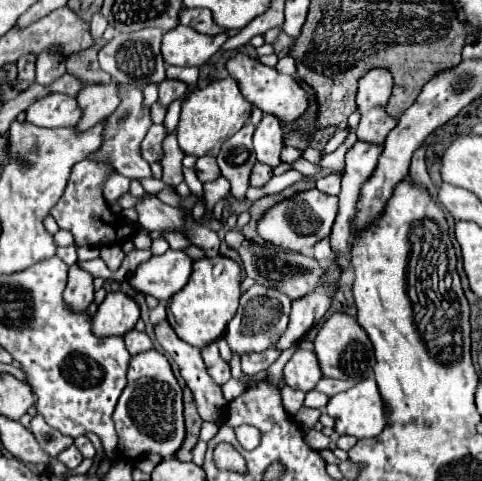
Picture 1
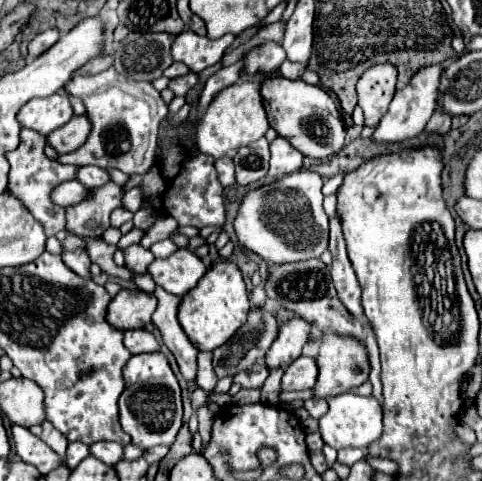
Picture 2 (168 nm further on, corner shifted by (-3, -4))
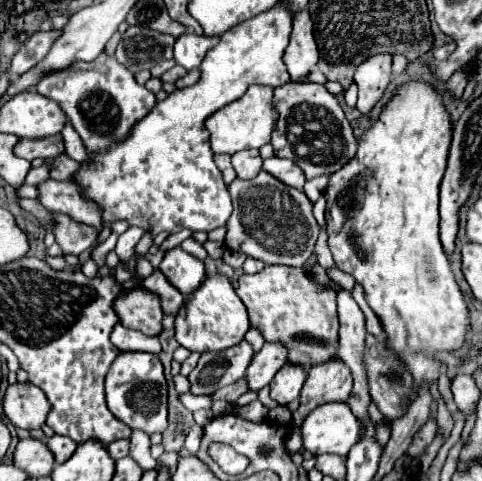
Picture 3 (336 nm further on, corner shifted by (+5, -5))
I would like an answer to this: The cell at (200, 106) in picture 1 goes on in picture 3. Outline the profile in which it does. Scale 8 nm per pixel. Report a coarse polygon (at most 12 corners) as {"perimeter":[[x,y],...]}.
{"perimeter":[[272,86],[246,94],[206,118],[214,154],[270,142]]}

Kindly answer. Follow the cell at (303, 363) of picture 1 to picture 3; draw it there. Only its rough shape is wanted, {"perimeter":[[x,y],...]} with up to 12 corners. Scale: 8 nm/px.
{"perimeter":[[286,364],[270,384],[278,404],[298,398],[306,382],[306,368]]}

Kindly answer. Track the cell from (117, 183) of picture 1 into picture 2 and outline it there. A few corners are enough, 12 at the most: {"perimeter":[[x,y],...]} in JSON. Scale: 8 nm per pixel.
{"perimeter":[[90,165],[78,167],[76,179],[84,187],[100,187],[108,173]]}

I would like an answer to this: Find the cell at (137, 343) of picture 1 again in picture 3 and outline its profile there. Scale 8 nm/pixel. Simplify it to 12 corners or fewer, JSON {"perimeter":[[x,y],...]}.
{"perimeter":[[120,324],[112,344],[122,352],[160,352],[156,336],[140,334]]}

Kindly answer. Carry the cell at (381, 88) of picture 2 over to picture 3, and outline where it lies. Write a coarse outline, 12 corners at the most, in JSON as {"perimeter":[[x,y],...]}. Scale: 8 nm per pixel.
{"perimeter":[[390,54],[358,66],[356,108],[368,114],[390,84]]}

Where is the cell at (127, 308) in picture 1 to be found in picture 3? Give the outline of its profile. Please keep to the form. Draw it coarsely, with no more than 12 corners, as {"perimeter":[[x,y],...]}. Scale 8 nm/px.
{"perimeter":[[134,288],[112,304],[122,326],[162,332],[158,298]]}

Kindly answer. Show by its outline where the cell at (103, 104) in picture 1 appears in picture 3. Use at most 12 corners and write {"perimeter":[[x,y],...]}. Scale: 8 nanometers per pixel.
{"perimeter":[[62,136],[22,138],[14,154],[26,160],[64,154]]}

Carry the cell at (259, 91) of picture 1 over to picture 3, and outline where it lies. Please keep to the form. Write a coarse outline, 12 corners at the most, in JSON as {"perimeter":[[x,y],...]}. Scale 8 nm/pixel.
{"perimeter":[[322,84],[274,88],[274,154],[330,176],[358,142]]}

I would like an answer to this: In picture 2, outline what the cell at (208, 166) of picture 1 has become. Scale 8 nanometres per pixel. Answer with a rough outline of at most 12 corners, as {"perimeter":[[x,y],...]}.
{"perimeter":[[218,159],[220,183],[230,189],[236,183],[232,159]]}

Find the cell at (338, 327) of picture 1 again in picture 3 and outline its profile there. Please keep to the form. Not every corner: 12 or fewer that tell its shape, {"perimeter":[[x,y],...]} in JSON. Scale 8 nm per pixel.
{"perimeter":[[342,358],[308,370],[294,424],[326,402],[346,402],[352,372]]}

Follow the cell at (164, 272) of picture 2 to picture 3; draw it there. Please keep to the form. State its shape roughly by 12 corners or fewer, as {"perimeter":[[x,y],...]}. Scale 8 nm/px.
{"perimeter":[[172,248],[158,270],[184,296],[206,278],[204,262]]}

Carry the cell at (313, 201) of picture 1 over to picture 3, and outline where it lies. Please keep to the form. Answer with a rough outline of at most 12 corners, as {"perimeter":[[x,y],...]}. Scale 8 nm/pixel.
{"perimeter":[[264,170],[236,178],[226,246],[304,266],[312,202]]}

